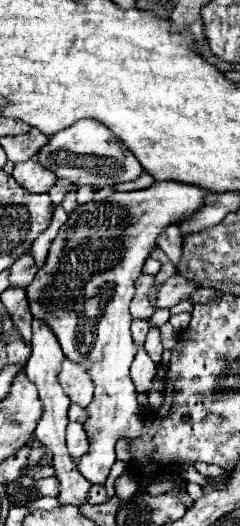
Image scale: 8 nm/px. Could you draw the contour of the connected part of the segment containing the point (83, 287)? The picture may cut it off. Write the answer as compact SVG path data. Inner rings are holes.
M165 180L165 182L155 182L153 186L149 186L145 190L115 192L113 198L109 198L109 200L87 202L87 204L77 206L69 214L69 220L59 228L55 240L51 242L51 248L49 248L43 268L39 268L33 282L25 288L33 318L45 322L55 332L63 354L71 362L83 366L95 384L95 396L93 396L91 404L87 406L89 418L83 424L87 438L89 438L89 452L85 456L81 456L81 460L77 462L77 470L91 484L105 484L109 470L115 462L117 440L121 440L125 436L137 436L143 426L143 418L139 414L139 404L137 404L137 392L135 392L133 380L129 376L129 366L135 358L135 342L129 332L129 326L131 326L129 302L135 294L133 284L139 278L143 264L149 258L151 250L157 246L157 236L171 224L179 222L181 218L189 218L189 216L197 214L199 208L203 206L203 198L207 194L209 192L201 186ZM95 294L101 294L99 318L87 318L85 302L89 298L93 298Z

